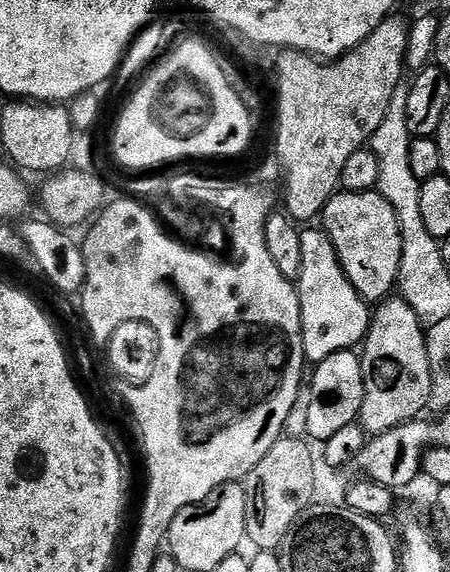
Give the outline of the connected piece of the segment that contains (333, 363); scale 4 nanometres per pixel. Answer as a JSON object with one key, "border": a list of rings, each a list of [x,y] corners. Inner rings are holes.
{"border":[[[354,351],[329,354],[325,362],[314,365],[309,376],[310,405],[308,430],[306,435],[312,441],[322,442],[333,438],[337,430],[356,423],[359,419],[361,402],[365,398],[365,378],[363,361]]]}

